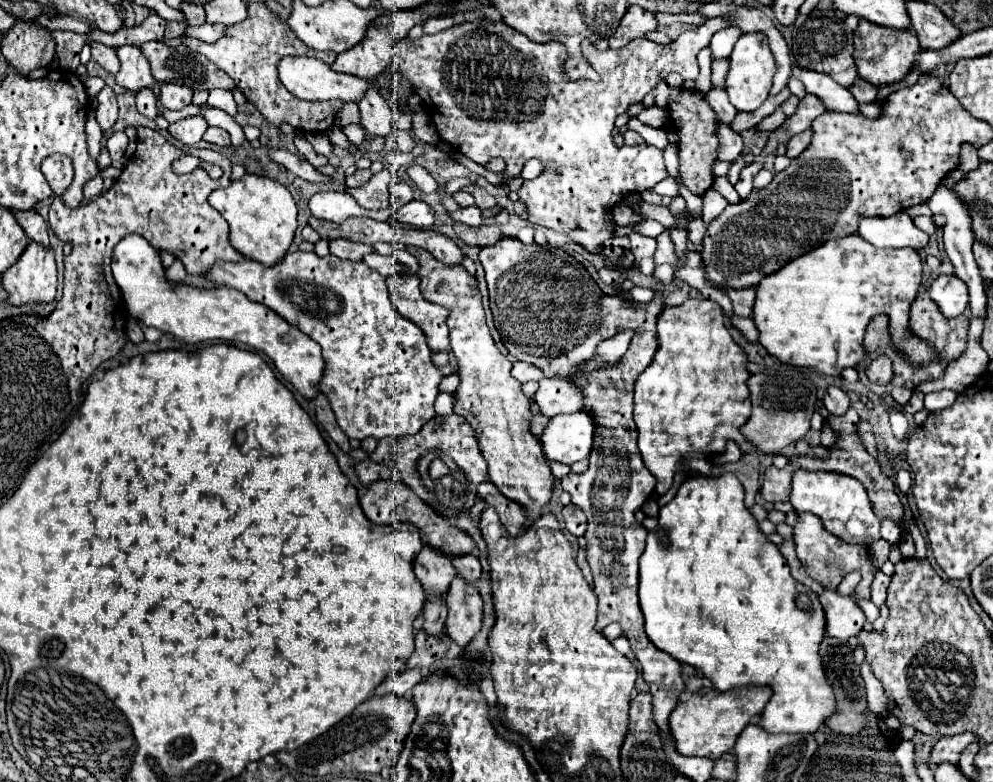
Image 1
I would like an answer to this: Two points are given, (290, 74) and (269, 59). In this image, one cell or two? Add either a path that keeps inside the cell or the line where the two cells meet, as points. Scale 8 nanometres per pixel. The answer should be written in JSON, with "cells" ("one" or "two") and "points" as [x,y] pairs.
{"cells":"two","points":[[280,80],[278,74],[278,66],[279,63],[285,57],[309,56],[322,59],[324,62],[327,62],[331,66]]}

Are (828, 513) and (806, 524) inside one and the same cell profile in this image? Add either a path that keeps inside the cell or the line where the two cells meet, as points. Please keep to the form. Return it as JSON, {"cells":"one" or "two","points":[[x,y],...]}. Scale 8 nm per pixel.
{"cells":"two","points":[[798,512],[816,515],[816,518],[819,518],[823,524],[824,530],[853,545]]}

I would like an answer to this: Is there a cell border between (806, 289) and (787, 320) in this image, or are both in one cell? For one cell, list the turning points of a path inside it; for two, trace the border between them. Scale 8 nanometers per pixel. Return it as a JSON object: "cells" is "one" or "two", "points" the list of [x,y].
{"cells":"one","points":[[799,304]]}

